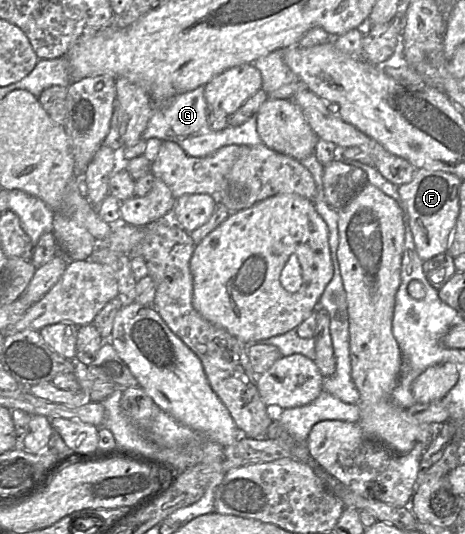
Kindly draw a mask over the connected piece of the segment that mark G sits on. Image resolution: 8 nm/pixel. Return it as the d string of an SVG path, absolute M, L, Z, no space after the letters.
M199 86L192 91L175 96L163 106L155 107L153 104L153 114L142 134L142 139L158 138L162 141L176 142L192 157L206 157L228 145L255 146L262 144L257 132L256 116L239 126L229 125L223 130L215 131L209 126L209 114L204 86Z

